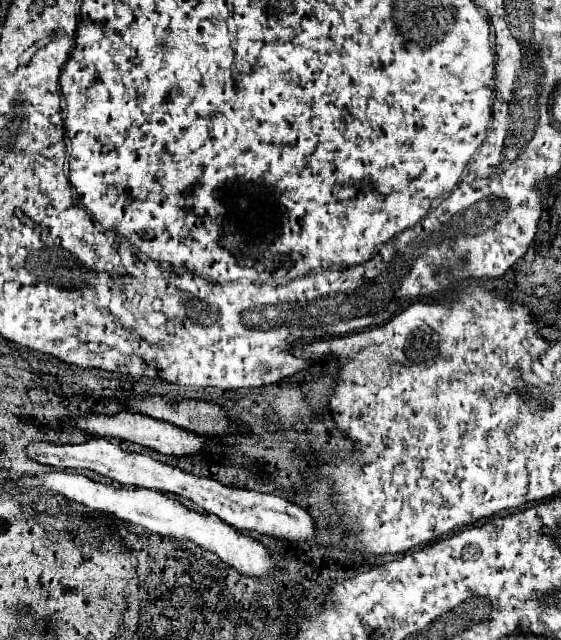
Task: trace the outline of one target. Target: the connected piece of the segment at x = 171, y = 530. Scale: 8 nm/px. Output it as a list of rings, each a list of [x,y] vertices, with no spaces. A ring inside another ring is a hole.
[[[49,472],[49,474],[43,474],[43,476],[23,478],[21,484],[59,492],[59,494],[67,496],[69,500],[85,504],[91,510],[103,510],[103,512],[115,514],[121,520],[139,524],[139,526],[147,528],[155,534],[175,536],[175,538],[181,538],[181,540],[193,540],[195,544],[215,552],[225,564],[229,564],[231,568],[235,568],[241,574],[263,576],[263,574],[273,574],[273,570],[275,570],[275,564],[271,560],[271,552],[261,542],[239,534],[233,526],[227,526],[225,522],[221,522],[213,514],[197,514],[193,510],[187,510],[185,506],[181,506],[179,502],[173,502],[171,498],[167,498],[165,494],[161,494],[157,490],[147,490],[147,488],[115,490],[111,486],[93,482],[83,474],[65,474],[65,472]]]

